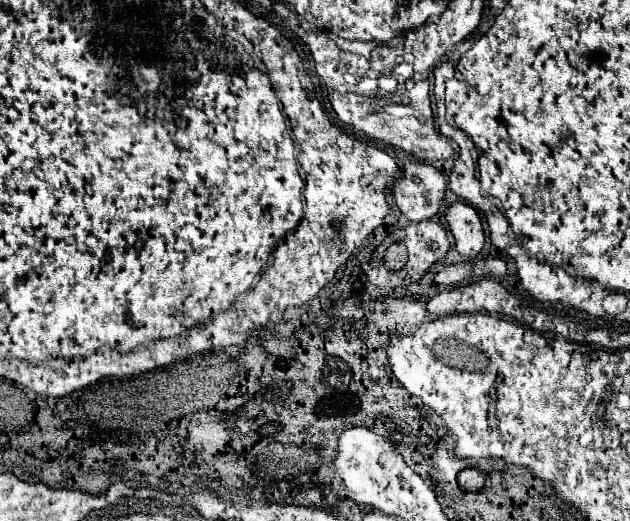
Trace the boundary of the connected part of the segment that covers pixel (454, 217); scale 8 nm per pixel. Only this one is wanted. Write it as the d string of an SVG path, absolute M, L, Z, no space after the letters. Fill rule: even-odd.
M452 202L446 210L448 228L456 240L456 250L464 258L476 258L484 246L484 230L476 210L464 202Z

